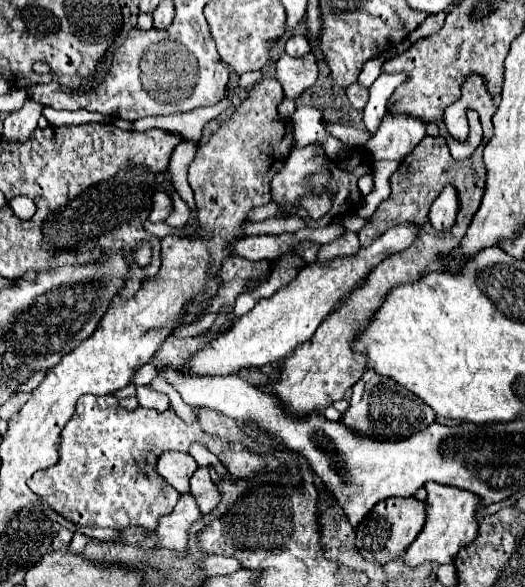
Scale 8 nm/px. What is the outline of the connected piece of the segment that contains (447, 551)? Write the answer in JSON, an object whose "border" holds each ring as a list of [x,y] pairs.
{"border":[[[426,482],[426,524],[418,538],[408,546],[404,552],[404,564],[406,566],[420,566],[424,562],[430,564],[448,564],[454,560],[454,554],[462,546],[468,546],[476,534],[478,534],[478,522],[476,522],[476,506],[478,498],[472,492],[458,490],[454,486],[442,486],[436,482]]]}

